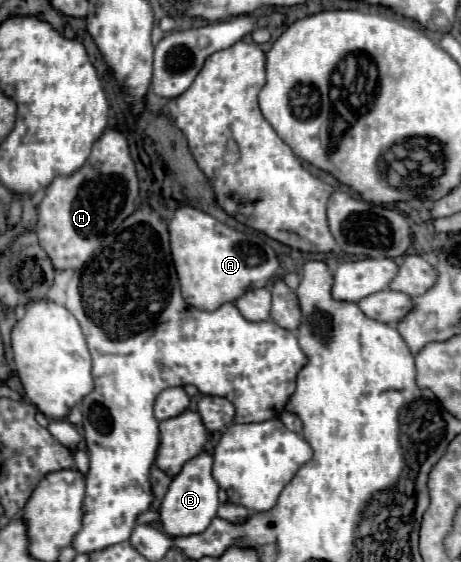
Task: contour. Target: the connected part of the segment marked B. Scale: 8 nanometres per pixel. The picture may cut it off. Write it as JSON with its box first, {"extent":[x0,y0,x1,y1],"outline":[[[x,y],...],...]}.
{"extent":[160,452,218,536],"outline":[[[208,452],[198,454],[196,458],[188,460],[180,474],[170,482],[168,492],[160,506],[160,522],[168,536],[192,536],[206,530],[210,520],[216,516],[218,510],[218,482],[212,476],[212,456]]]}

